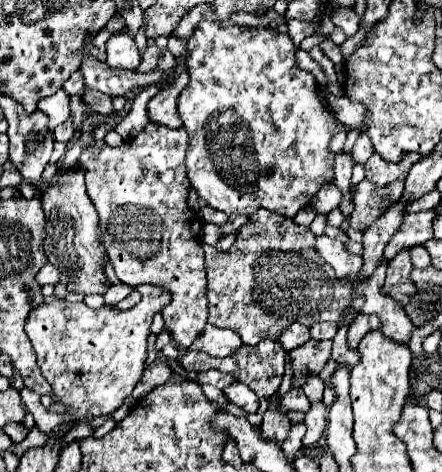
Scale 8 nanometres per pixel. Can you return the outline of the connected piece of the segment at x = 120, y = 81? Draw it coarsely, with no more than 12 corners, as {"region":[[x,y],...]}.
{"region":[[84,52],[88,88],[126,96],[156,84],[164,72],[110,68]]}

